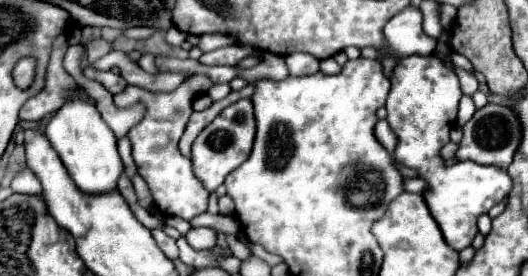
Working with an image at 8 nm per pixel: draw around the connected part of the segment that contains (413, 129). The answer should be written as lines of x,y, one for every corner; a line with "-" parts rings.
410,55
400,59
392,75
392,89
386,101
388,123
398,137
394,159
400,165
412,167
426,179
428,189
422,193
432,217
436,219
446,243
454,251
470,247
476,235
476,219
488,213
496,203
508,199
512,191
512,179
508,171
494,165
480,165
473,161
460,161
446,167
440,159
440,147
448,143
448,131
456,123
458,103
462,97
456,73
446,67
438,57

